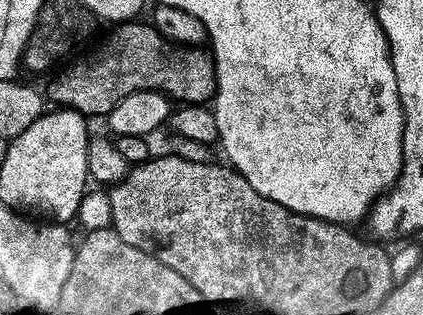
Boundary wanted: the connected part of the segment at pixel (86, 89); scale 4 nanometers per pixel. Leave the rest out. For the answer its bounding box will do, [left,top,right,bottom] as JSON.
[51,19,217,119]

